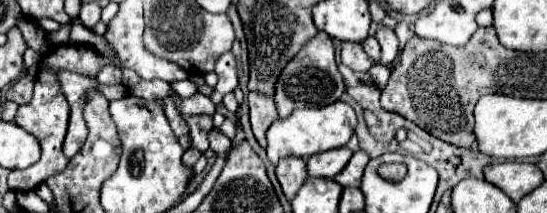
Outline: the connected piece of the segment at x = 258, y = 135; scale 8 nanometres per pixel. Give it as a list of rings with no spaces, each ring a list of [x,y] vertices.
[[[249,93],[247,95],[249,101],[249,111],[251,111],[251,127],[253,127],[253,135],[257,139],[257,143],[265,149],[267,141],[265,141],[265,131],[269,129],[269,125],[273,121],[279,121],[277,109],[273,99],[269,101],[269,97],[259,95],[259,93]]]

